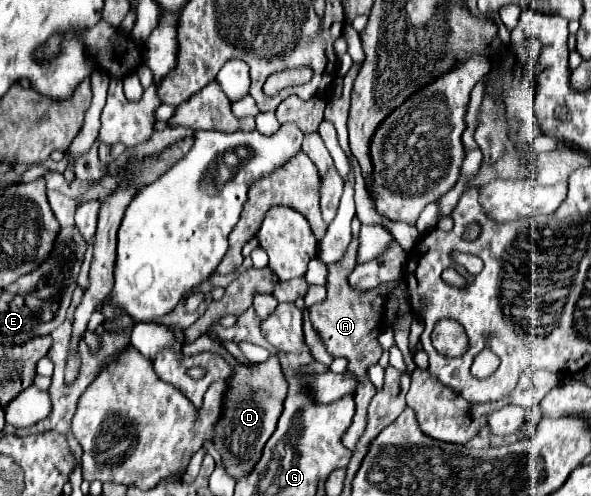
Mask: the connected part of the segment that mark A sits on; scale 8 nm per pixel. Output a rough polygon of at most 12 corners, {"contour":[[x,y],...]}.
{"contour":[[359,241],[328,265],[328,297],[308,309],[332,357],[348,359],[356,412],[343,445],[354,451],[376,389],[390,285],[354,291]]}

